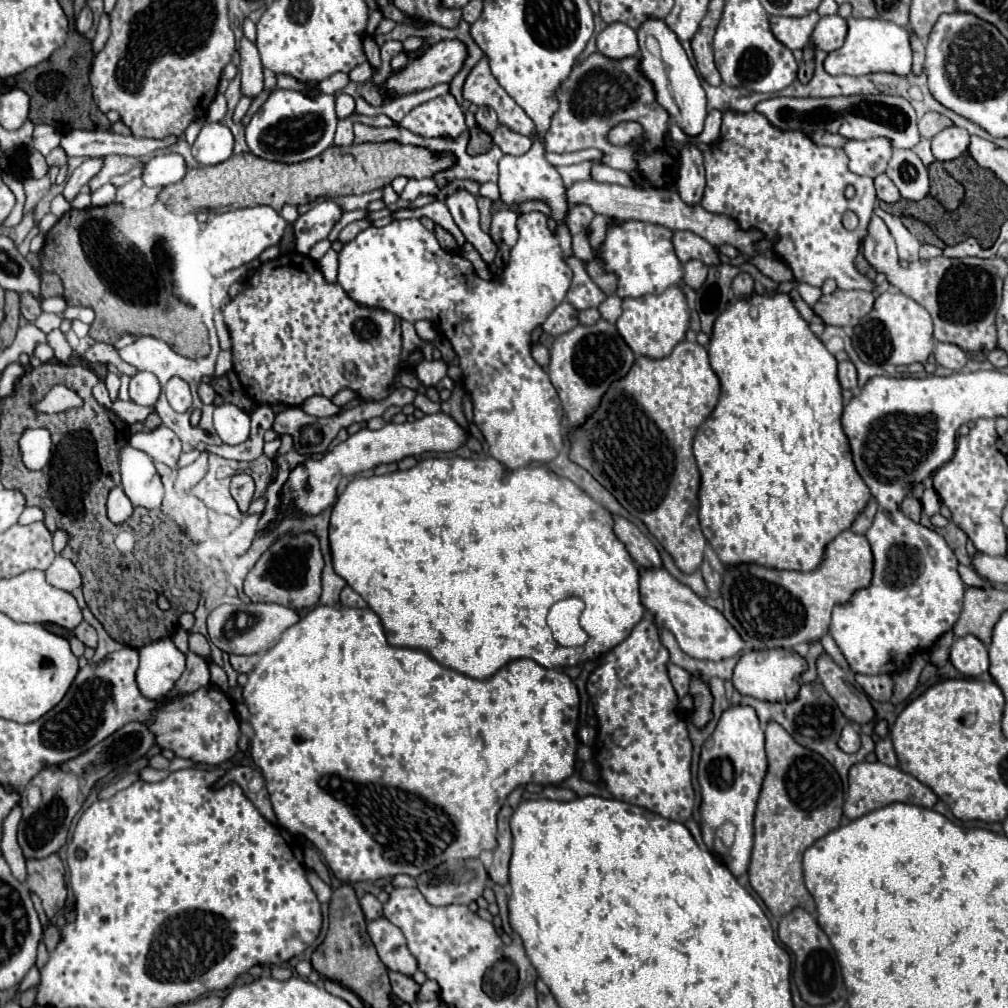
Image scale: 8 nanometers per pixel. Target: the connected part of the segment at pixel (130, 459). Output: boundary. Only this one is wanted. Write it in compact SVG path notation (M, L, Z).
M128 444L120 452L119 467L120 485L130 502L148 510L158 508L164 496L164 488L152 458Z

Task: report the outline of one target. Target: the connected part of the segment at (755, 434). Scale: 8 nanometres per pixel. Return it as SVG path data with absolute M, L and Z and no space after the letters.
M752 294L750 298L740 298L732 302L726 312L714 320L710 344L708 344L708 356L710 356L710 366L720 378L720 400L714 408L714 412L706 418L706 422L698 428L696 438L694 438L694 456L698 462L700 470L700 526L706 536L706 540L712 544L716 550L718 558L722 564L740 564L740 562L754 562L762 564L768 568L778 568L778 570L800 570L800 572L810 572L814 570L824 556L824 548L830 540L834 540L842 530L848 530L854 522L854 518L862 512L866 502L870 500L870 490L860 478L860 474L854 468L852 462L852 452L848 438L842 430L842 386L838 382L838 360L826 350L822 340L810 330L810 324L800 316L796 310L790 294Z

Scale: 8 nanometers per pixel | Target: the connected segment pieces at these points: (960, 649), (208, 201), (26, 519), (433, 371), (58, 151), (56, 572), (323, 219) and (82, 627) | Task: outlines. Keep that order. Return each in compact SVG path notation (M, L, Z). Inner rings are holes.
M964 636L952 644L950 662L964 676L976 678L988 670L988 650L976 636Z
M396 142L386 144L354 144L354 146L330 146L322 156L306 160L302 164L282 164L256 158L254 154L234 154L230 160L213 166L198 166L186 172L178 182L178 188L170 186L160 192L160 200L174 214L188 212L228 212L234 208L266 204L274 210L282 210L284 204L308 204L318 196L346 196L364 194L376 188L388 186L396 176L406 178L432 178L438 170L454 164L450 154L432 154L426 148L400 146Z
M34 506L26 508L22 512L22 516L20 516L20 522L22 524L30 524L30 522L38 522L38 520L44 520L44 512L40 508L34 508Z
M422 360L416 366L416 376L424 386L436 386L446 376L446 364L442 360Z
M60 146L54 148L54 152L50 152L46 156L46 160L48 160L50 166L58 166L60 170L66 170L66 166L68 166L68 156L66 156L66 152Z
M56 556L52 566L46 570L46 580L54 588L72 592L72 590L76 590L80 586L80 572L76 570L76 566L68 558Z
M324 200L318 206L314 206L310 212L298 216L294 222L294 234L296 234L296 250L300 254L308 254L308 250L318 242L328 238L332 226L340 220L344 214L342 206L334 200Z
M82 622L82 624L78 624L76 628L74 628L74 636L78 638L78 640L82 640L86 646L90 646L90 648L96 648L96 642L98 642L98 636L96 636L96 630L88 624L88 622Z

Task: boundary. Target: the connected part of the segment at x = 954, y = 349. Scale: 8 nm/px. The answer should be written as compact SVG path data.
M938 342L936 350L934 350L936 362L944 368L950 370L962 370L966 364L966 352L962 348L958 348L956 344L946 344L946 342Z

